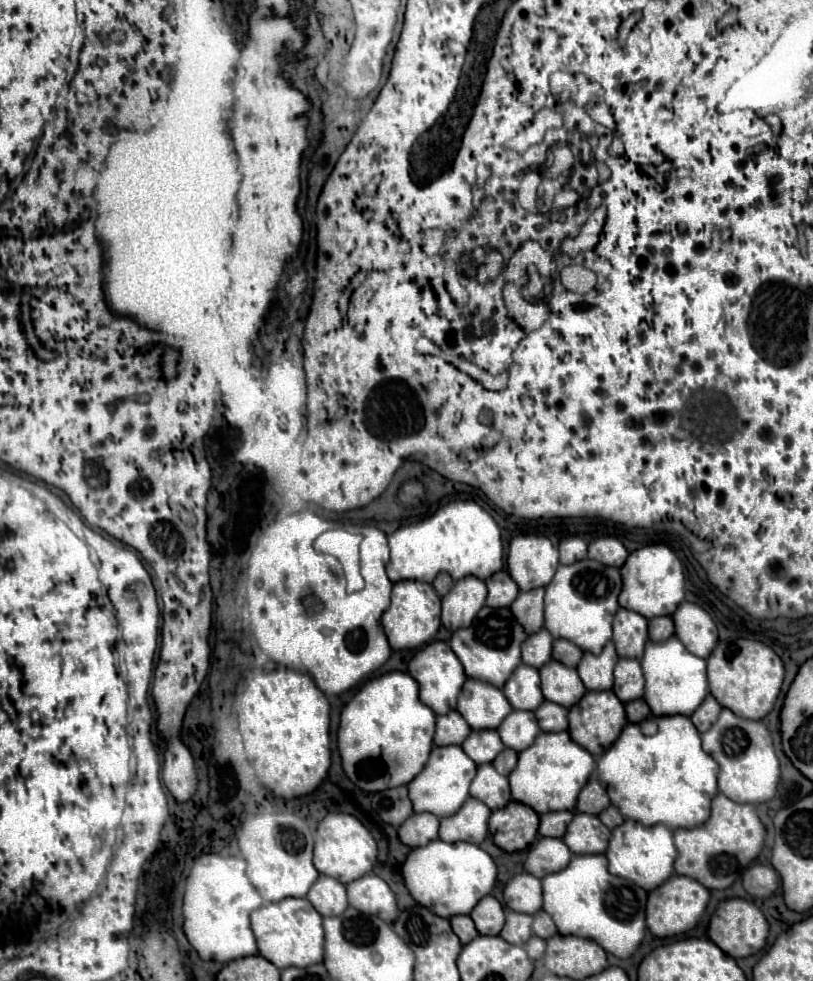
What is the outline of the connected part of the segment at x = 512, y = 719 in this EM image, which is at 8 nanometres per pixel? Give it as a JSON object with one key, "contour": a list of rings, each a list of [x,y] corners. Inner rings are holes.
{"contour":[[[511,711],[505,721],[501,723],[501,727],[497,729],[501,741],[505,743],[505,747],[515,749],[515,751],[523,751],[525,747],[533,745],[537,733],[539,733],[539,725],[535,719],[533,711]]]}

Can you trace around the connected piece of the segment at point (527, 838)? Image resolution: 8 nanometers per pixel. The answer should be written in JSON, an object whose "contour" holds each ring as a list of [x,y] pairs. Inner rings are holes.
{"contour":[[[509,801],[505,807],[491,813],[489,829],[493,841],[503,851],[527,849],[537,837],[539,815],[523,803]]]}

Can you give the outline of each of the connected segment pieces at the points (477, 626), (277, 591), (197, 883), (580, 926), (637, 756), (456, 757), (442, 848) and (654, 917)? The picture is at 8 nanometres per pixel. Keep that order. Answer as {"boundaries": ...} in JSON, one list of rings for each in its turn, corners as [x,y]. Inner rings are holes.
{"boundaries":[[[[485,605],[467,629],[457,629],[453,633],[449,645],[453,647],[453,653],[461,659],[467,677],[503,687],[505,679],[509,679],[509,675],[521,663],[521,643],[525,639],[525,629],[517,623],[509,609],[493,609]]],[[[311,511],[293,513],[269,525],[267,531],[259,537],[259,543],[249,559],[247,601],[251,611],[251,629],[263,653],[293,671],[305,671],[307,675],[311,675],[311,679],[317,683],[317,687],[321,687],[325,695],[339,695],[355,687],[365,675],[377,671],[391,655],[391,647],[385,639],[385,633],[381,631],[381,615],[389,607],[393,583],[385,575],[383,559],[389,559],[385,533],[377,527],[363,527],[365,537],[361,573],[365,579],[365,589],[351,595],[345,593],[345,581],[335,575],[335,567],[331,567],[331,555],[323,555],[313,549],[313,541],[327,529],[331,529],[331,521],[321,519]],[[305,595],[317,595],[323,603],[323,609],[313,613],[311,619],[299,619],[299,599]]],[[[217,853],[201,855],[185,883],[183,897],[183,931],[193,949],[205,961],[227,963],[257,953],[255,935],[251,931],[251,911],[263,905],[263,897],[245,875],[247,863],[239,857],[223,857]]],[[[573,855],[563,871],[543,877],[543,909],[553,917],[559,933],[593,939],[621,959],[631,957],[645,935],[645,899],[641,887],[607,871],[605,855]]],[[[669,715],[669,717],[655,717],[657,733],[643,735],[637,723],[627,723],[617,737],[617,743],[609,751],[603,751],[597,759],[597,775],[599,781],[605,785],[607,795],[611,791],[611,803],[621,811],[621,815],[629,819],[637,819],[637,823],[653,825],[665,823],[669,829],[679,827],[699,827],[709,819],[711,799],[717,795],[717,763],[711,755],[701,749],[699,731],[693,727],[691,719],[685,715]]],[[[459,745],[451,747],[433,747],[429,763],[421,769],[421,773],[407,785],[409,787],[409,799],[413,801],[415,813],[433,813],[437,817],[449,817],[455,815],[461,809],[461,803],[465,803],[469,795],[469,785],[477,773],[477,765],[461,751]]],[[[441,839],[431,841],[429,845],[415,847],[403,865],[403,879],[411,897],[433,911],[439,917],[469,915],[473,907],[493,891],[497,879],[497,867],[489,853],[485,853],[475,843],[445,843]]],[[[673,875],[661,887],[657,887],[649,893],[647,927],[655,937],[673,937],[673,935],[691,931],[699,923],[699,919],[707,907],[707,901],[709,901],[709,889],[707,887],[703,887],[695,879],[689,879],[683,875]]]]}

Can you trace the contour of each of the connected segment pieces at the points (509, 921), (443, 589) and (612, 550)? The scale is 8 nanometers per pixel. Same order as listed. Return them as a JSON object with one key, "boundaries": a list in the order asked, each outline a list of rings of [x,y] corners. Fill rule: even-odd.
{"boundaries":[[[[509,911],[507,919],[505,919],[505,927],[501,931],[501,937],[505,941],[509,941],[509,943],[525,945],[529,941],[529,937],[531,937],[531,923],[533,923],[531,915]]],[[[439,573],[439,575],[435,577],[435,581],[433,581],[433,587],[435,587],[435,591],[437,591],[439,597],[447,595],[449,589],[453,587],[453,579],[451,579],[451,575],[449,575],[449,573]]],[[[601,537],[589,545],[589,557],[609,567],[621,567],[627,559],[627,549],[615,537]]]]}

